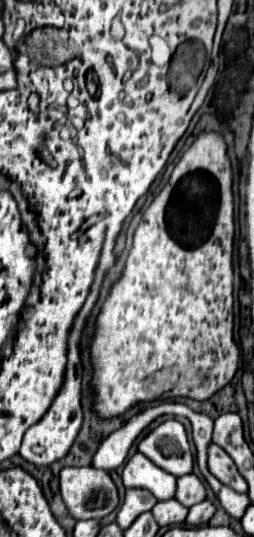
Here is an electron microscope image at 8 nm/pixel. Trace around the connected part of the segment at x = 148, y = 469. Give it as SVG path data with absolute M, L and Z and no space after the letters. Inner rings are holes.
M140 452L128 458L122 470L122 482L126 488L144 488L156 496L156 500L174 498L176 476L164 472Z

